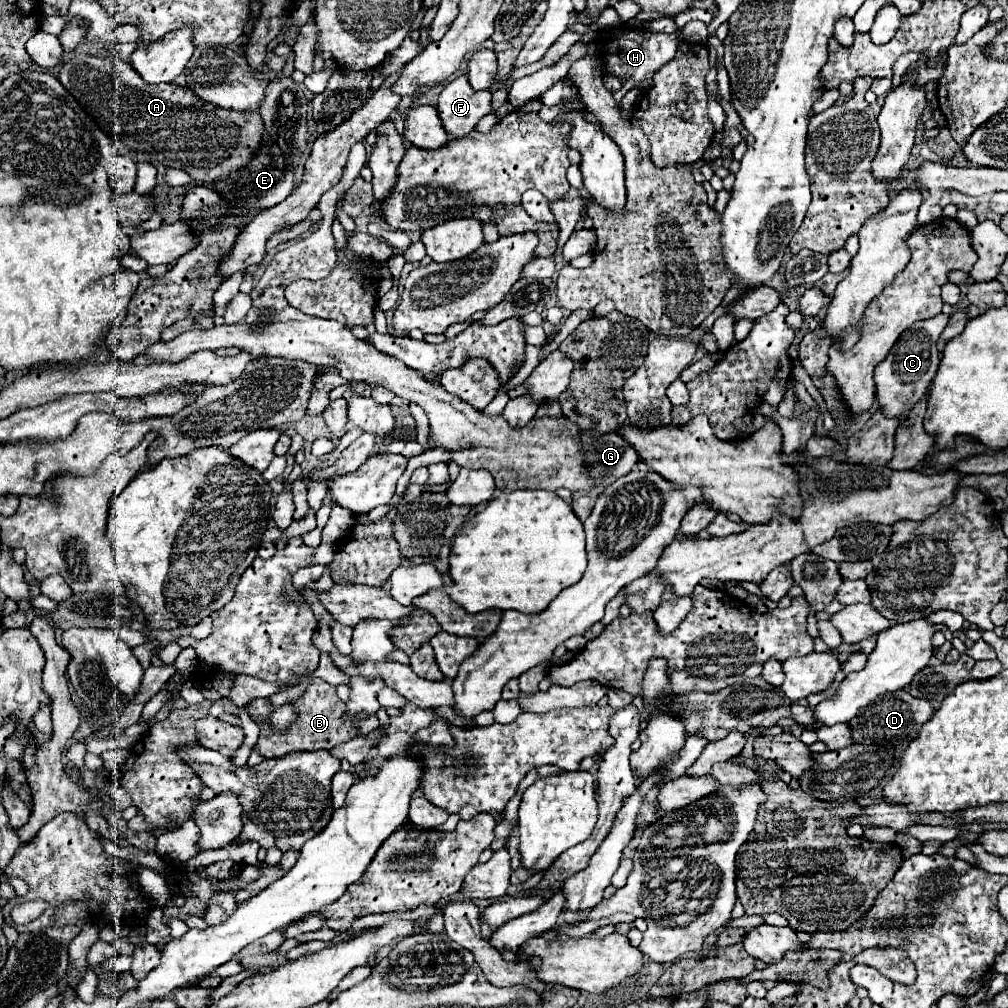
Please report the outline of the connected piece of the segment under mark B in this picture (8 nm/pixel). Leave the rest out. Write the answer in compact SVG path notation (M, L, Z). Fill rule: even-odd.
M314 679L310 683L310 687L306 689L306 693L298 701L294 701L294 707L298 709L298 721L292 725L292 729L288 729L286 733L276 733L274 729L260 733L256 747L258 747L258 753L262 757L270 759L270 757L282 757L290 751L332 749L332 747L352 739L356 735L356 729L342 719L346 705L338 699L336 687L322 681L322 679Z

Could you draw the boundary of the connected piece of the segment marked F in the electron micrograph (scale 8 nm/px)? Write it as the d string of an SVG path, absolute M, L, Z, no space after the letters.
M460 75L442 89L436 109L444 129L452 137L466 137L484 115L492 113L490 101L492 95L488 89L474 91L466 75Z

